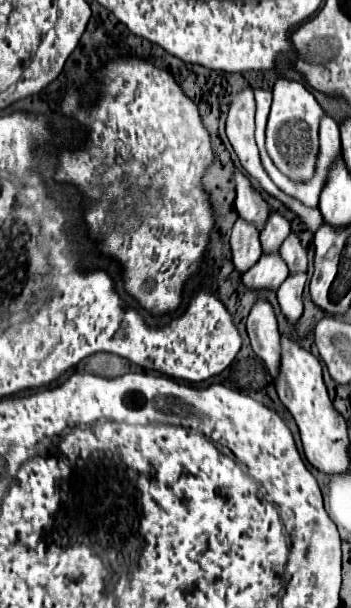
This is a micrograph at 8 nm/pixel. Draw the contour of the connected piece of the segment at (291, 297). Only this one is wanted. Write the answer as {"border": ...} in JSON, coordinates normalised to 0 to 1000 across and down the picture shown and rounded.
{"border":[[[840,447],[840,451],[823,451],[812,464],[789,474],[789,493],[795,493],[801,513],[823,523],[829,533],[840,533],[863,516],[858,484],[863,484],[869,464],[875,464],[875,451]]]}

